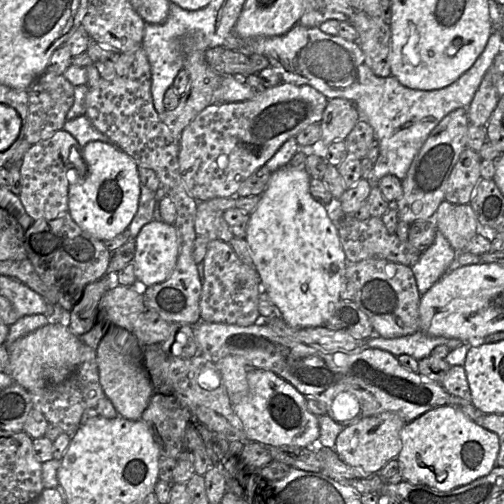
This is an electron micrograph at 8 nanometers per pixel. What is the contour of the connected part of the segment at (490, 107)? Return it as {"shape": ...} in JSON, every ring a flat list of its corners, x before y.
{"shape":[[489,69,483,77,472,102,467,107,469,123,479,127,486,126,497,106,498,99,499,96]]}

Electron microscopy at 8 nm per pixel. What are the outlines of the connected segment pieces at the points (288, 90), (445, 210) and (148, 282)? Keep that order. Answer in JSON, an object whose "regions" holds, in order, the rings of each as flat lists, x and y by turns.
{"regions":[[[282,82,265,89,250,100,211,103,184,129,179,141,179,168,187,192,196,201,234,197,244,181,276,153,289,139,307,126,320,123,328,100,309,85]],[[444,200,437,208,434,221,456,252,463,251,469,240,477,234,479,223,469,204,453,204]],[[152,220,136,237,133,258,136,278,147,287,166,281,176,266,178,255,175,226]]]}

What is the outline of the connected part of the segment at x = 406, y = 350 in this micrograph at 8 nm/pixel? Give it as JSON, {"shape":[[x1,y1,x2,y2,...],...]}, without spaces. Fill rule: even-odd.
{"shape":[[422,331,397,338,370,338,366,339,368,348,375,348,387,351,395,357,406,354,416,360,428,357,432,350,438,345,446,345,453,350,463,344,463,341,456,338,442,336,430,336]]}

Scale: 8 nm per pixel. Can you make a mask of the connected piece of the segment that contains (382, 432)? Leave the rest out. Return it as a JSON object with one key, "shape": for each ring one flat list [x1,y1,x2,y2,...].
{"shape":[[392,412,364,417,343,428,337,436,334,450,346,464,378,473,390,460,397,458,401,450,400,431,405,424,403,419]]}

